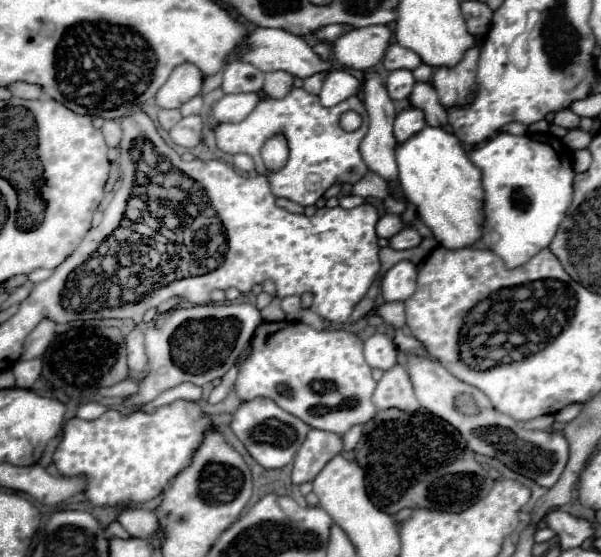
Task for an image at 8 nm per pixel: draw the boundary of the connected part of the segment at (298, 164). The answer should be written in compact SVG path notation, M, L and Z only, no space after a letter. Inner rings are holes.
M293 87L285 97L271 99L265 97L259 105L245 117L241 123L225 123L215 127L217 147L225 153L247 153L255 161L255 171L265 173L265 165L261 161L259 149L261 145L275 133L285 133L289 141L289 161L287 165L269 175L271 191L275 197L287 197L303 207L315 205L315 201L335 183L357 183L369 169L359 153L359 143L367 133L367 111L359 97L349 97L335 107L323 107L317 95L307 93L301 87ZM345 111L357 111L363 117L363 125L357 131L343 131L339 125L339 117Z

